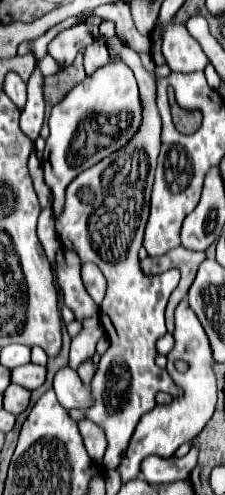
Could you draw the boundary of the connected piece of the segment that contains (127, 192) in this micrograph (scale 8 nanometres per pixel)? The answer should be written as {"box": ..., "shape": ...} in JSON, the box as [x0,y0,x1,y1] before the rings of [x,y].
{"box":[55,36,179,470],"shape":[[[117,36],[107,38],[107,52],[111,58],[121,56],[121,60],[133,70],[139,88],[141,88],[141,100],[143,100],[143,124],[139,128],[139,132],[135,134],[133,140],[129,140],[129,144],[121,150],[117,150],[115,154],[111,154],[109,158],[101,160],[97,166],[85,170],[83,174],[79,174],[65,192],[65,206],[63,212],[55,218],[55,230],[59,234],[59,240],[65,248],[71,248],[77,252],[77,256],[81,258],[81,262],[93,262],[101,268],[103,276],[107,278],[107,294],[99,306],[99,320],[101,326],[105,328],[105,334],[109,336],[109,350],[101,356],[95,376],[91,380],[91,394],[93,394],[93,404],[89,406],[89,410],[85,410],[85,418],[89,418],[91,422],[95,422],[107,438],[107,450],[103,456],[103,466],[105,470],[117,470],[129,440],[133,436],[133,430],[139,422],[139,418],[149,412],[155,406],[155,394],[159,390],[167,392],[167,394],[177,394],[179,388],[173,384],[173,380],[169,378],[167,370],[159,368],[155,364],[155,342],[167,332],[165,330],[165,306],[167,300],[171,296],[171,292],[175,290],[177,282],[179,282],[179,270],[167,270],[163,274],[155,274],[155,276],[147,276],[141,272],[139,266],[139,246],[143,244],[145,227],[149,217],[149,196],[151,196],[151,186],[153,186],[153,172],[157,166],[157,156],[159,156],[159,146],[161,146],[161,118],[155,106],[155,78],[151,72],[147,72],[139,60],[139,54],[133,54],[131,48],[127,48]]]}

